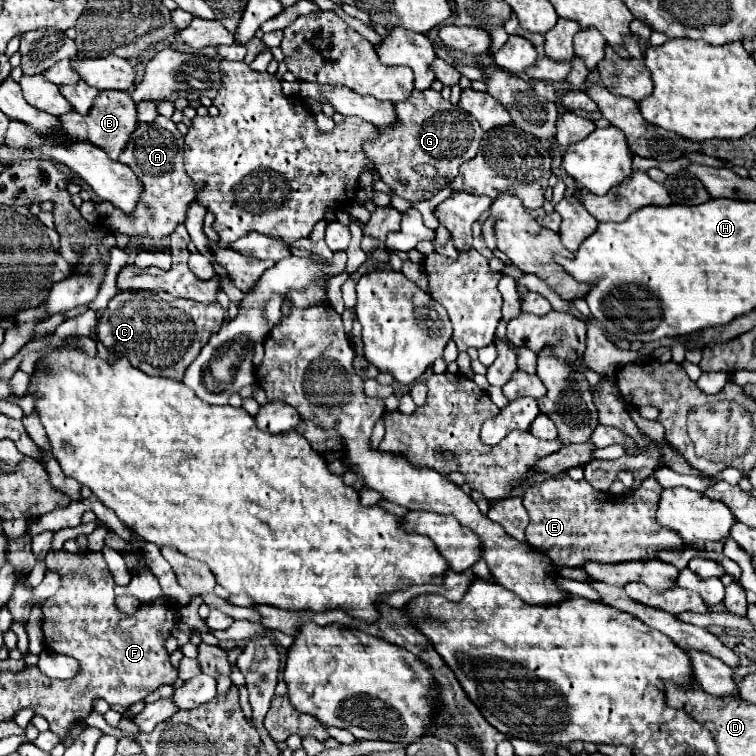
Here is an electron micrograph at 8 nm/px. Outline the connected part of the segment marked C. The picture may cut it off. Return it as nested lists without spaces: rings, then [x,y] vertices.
[[[122,291],[116,293],[100,315],[96,335],[112,355],[126,355],[130,363],[144,373],[182,381],[184,371],[200,349],[220,331],[222,319],[224,311],[218,303],[204,305],[188,299],[174,299],[168,293]]]

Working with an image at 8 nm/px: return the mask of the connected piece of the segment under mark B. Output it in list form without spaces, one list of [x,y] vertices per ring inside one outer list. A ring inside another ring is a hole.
[[[100,91],[100,95],[96,97],[96,103],[88,115],[80,115],[80,113],[72,111],[72,115],[64,115],[64,119],[60,119],[60,121],[64,123],[64,131],[68,131],[68,135],[72,135],[74,139],[88,139],[88,141],[100,145],[112,159],[118,159],[118,155],[124,151],[126,143],[130,141],[130,137],[138,125],[136,105],[132,103],[130,95],[122,93],[122,91]]]

